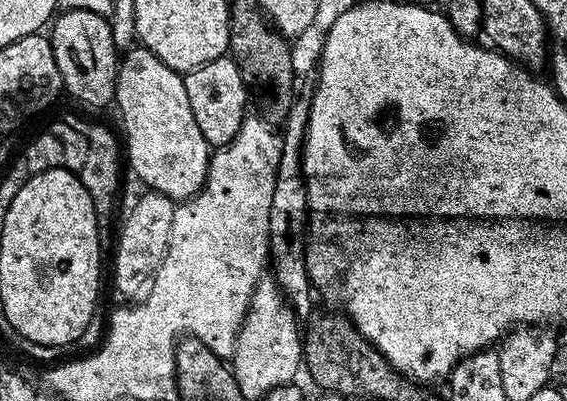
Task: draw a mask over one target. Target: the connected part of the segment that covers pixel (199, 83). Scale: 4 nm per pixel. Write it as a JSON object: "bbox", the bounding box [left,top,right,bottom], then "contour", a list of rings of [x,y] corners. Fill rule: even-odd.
{"bbox":[184,55,247,149],"contour":[[[228,55],[215,58],[193,72],[184,73],[187,86],[187,98],[191,98],[191,114],[195,114],[195,122],[203,134],[203,138],[214,149],[229,144],[239,134],[239,126],[243,126],[247,115],[245,96],[247,89],[239,74],[239,66]]]}

